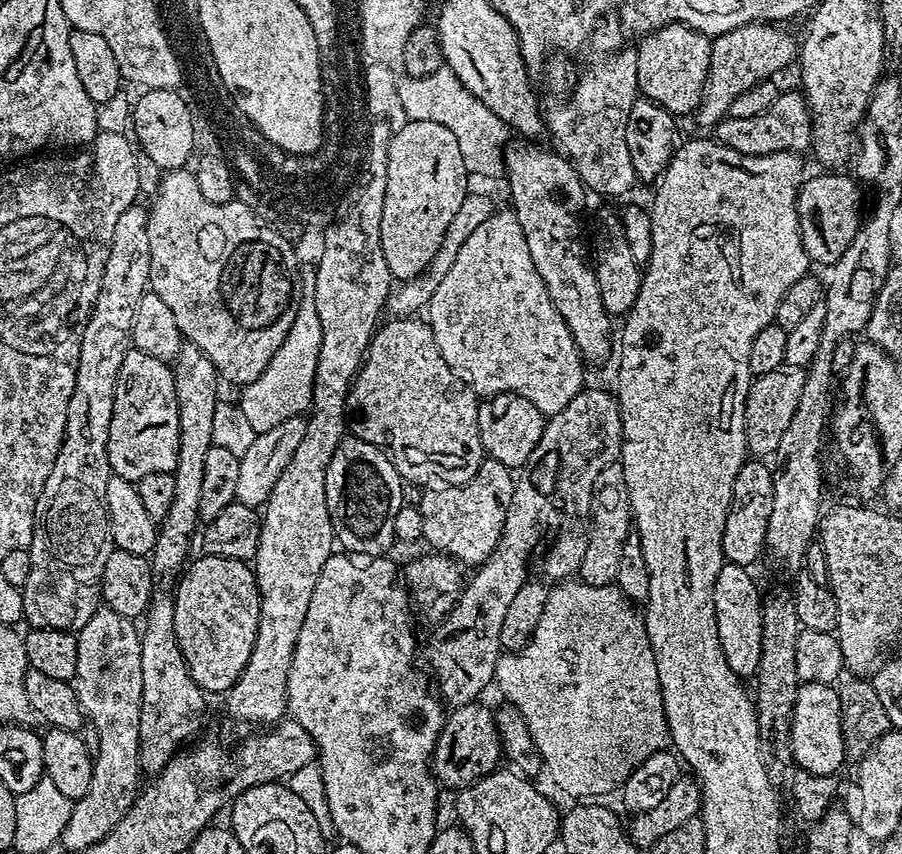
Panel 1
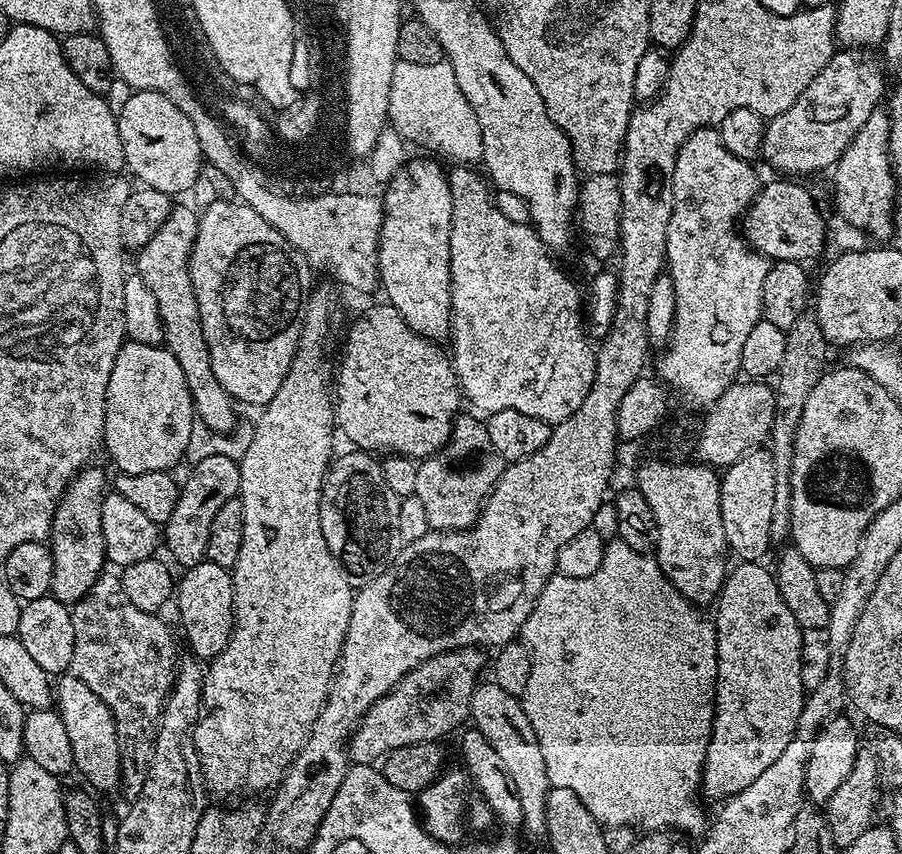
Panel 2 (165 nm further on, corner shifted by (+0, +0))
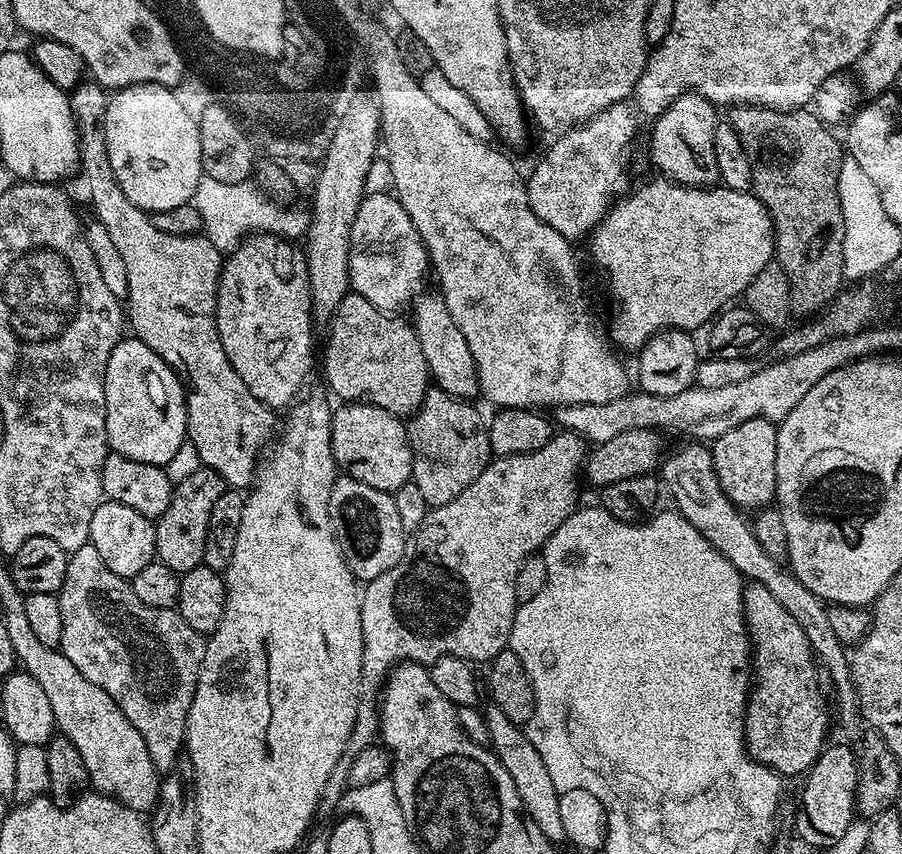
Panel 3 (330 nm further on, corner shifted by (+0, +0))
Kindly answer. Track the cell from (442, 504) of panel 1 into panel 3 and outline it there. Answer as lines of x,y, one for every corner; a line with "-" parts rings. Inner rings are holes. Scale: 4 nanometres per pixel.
432,386
424,395
420,409
407,421
412,447
411,483
418,486
429,509
458,498
493,459
485,417
480,417
479,410
472,404
475,403

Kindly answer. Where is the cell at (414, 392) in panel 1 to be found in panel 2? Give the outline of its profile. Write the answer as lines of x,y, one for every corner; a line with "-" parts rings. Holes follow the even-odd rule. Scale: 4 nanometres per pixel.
381,302
381,304
374,305
373,308
366,309
348,328
348,341
344,344
344,357
341,358
340,364
338,360
338,371
334,376
334,424
339,435
341,432
352,443
349,445
369,454
395,454
409,458
423,458
439,452
448,443
452,433
452,422
461,411
460,400
462,404
460,381
456,379
456,370
452,366
449,353
445,349
443,352
440,348
443,347
437,341
422,338
422,334
410,330
410,326
406,326
402,314
398,314
398,310
393,304

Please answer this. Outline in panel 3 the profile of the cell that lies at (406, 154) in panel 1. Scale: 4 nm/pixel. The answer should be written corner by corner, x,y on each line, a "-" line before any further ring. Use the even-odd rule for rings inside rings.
421,294
416,297
410,308
410,312
413,312
410,323
416,329
418,346
422,346
422,358
426,358
431,383
452,396
479,397
478,370
474,354
470,354
470,342
466,342
465,336
458,330
454,318
450,318
450,310
446,310
443,299
436,294
428,295

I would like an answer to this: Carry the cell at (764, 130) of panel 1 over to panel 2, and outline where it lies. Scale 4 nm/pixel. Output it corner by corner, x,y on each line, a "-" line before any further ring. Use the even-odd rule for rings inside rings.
863,51
833,52
822,74
818,74
818,78
814,78
814,82
810,82
802,94
798,94
798,102
794,102
790,110
782,110
782,114
771,117
765,123
762,138
763,163
777,168
780,171
777,173
804,178
800,176
824,172
827,168
829,171
840,161
846,146
854,142
854,134
858,134
866,118
881,105
886,96
885,69
860,52

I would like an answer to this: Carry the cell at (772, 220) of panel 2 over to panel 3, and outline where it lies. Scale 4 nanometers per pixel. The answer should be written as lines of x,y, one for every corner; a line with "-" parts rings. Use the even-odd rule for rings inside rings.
656,178
660,180
648,180
640,184
629,196
621,195
608,209
607,214
600,219
600,225
593,230
590,243
592,243
592,260
608,275
608,288
612,291
612,300
616,303
616,312
612,316
612,336
610,340
613,345
621,344
626,351
635,353
654,334
667,332
670,328
681,330
703,329
721,310
729,307
735,298
743,297
746,286
754,282
754,274
762,270
762,266
773,263
774,260
774,237
772,235
772,219
762,206
760,199
751,191
739,192
733,188
723,186
709,186
707,188
690,188
687,184
678,184
667,178

